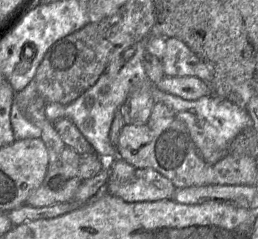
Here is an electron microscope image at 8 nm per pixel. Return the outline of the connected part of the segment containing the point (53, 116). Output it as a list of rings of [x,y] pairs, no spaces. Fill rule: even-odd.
[[[146,39],[134,45],[134,55],[125,62],[114,79],[107,77],[104,72],[93,86],[73,102],[69,104],[45,104],[44,112],[49,122],[53,123],[60,118],[69,118],[92,145],[94,152],[103,160],[115,159],[117,157],[116,148],[111,144],[109,138],[111,124],[117,109],[125,103],[133,89],[149,80],[144,68],[144,57],[147,53]],[[86,120],[91,120],[90,127],[85,126]]]

